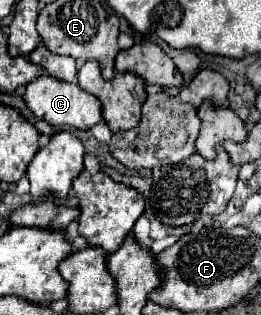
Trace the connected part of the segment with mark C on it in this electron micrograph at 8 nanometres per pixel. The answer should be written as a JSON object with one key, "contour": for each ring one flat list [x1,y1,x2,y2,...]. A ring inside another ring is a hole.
{"contour":[[41,75,41,77,33,79,31,83,27,83,25,93,23,93,23,101,33,111,33,115,37,119,43,119,43,121,47,121,49,125,55,125,55,127,71,125,71,127,79,129,79,123,81,123,81,129,89,129,103,119,101,117,101,105,93,95,85,93,75,83,61,83,53,77,49,77,49,75],[79,117,81,117,81,121,79,121]]}

